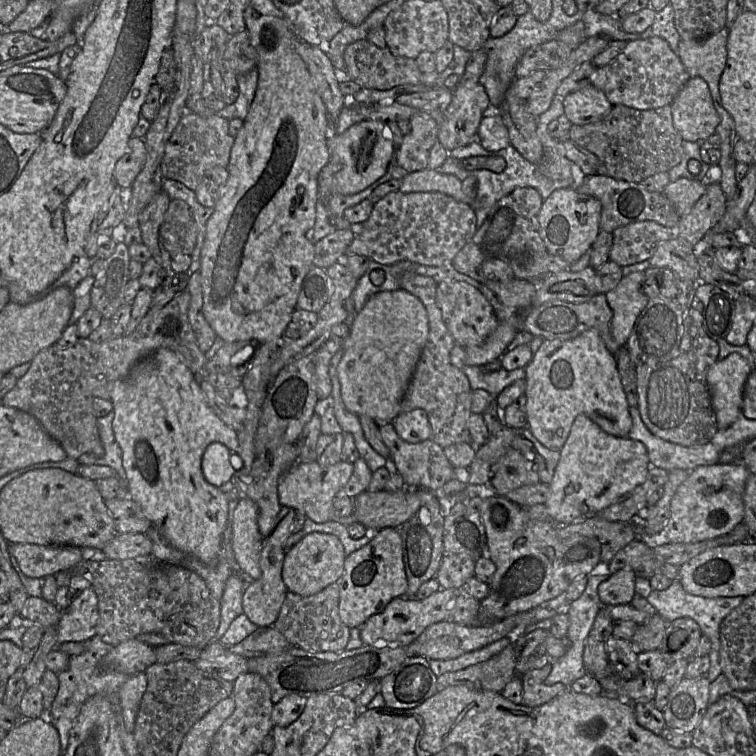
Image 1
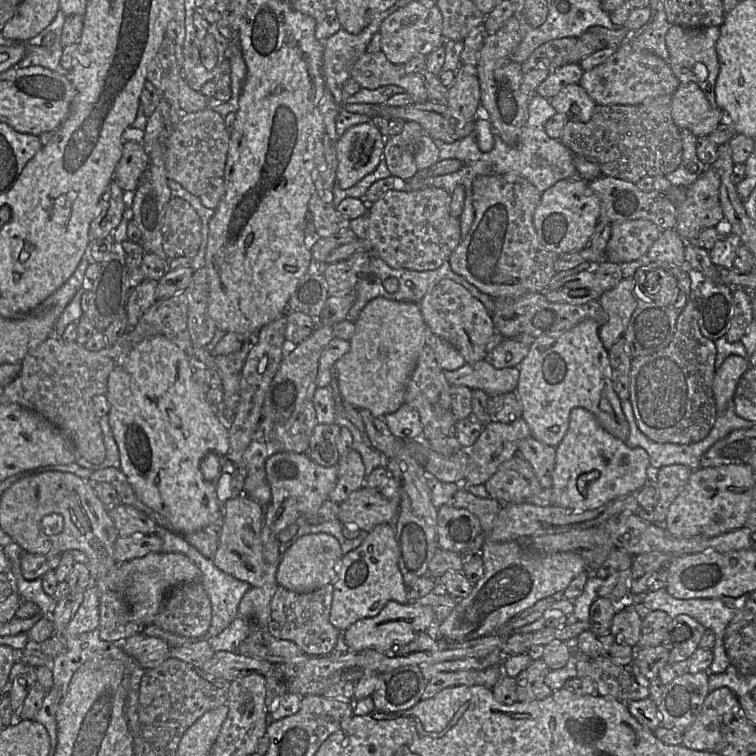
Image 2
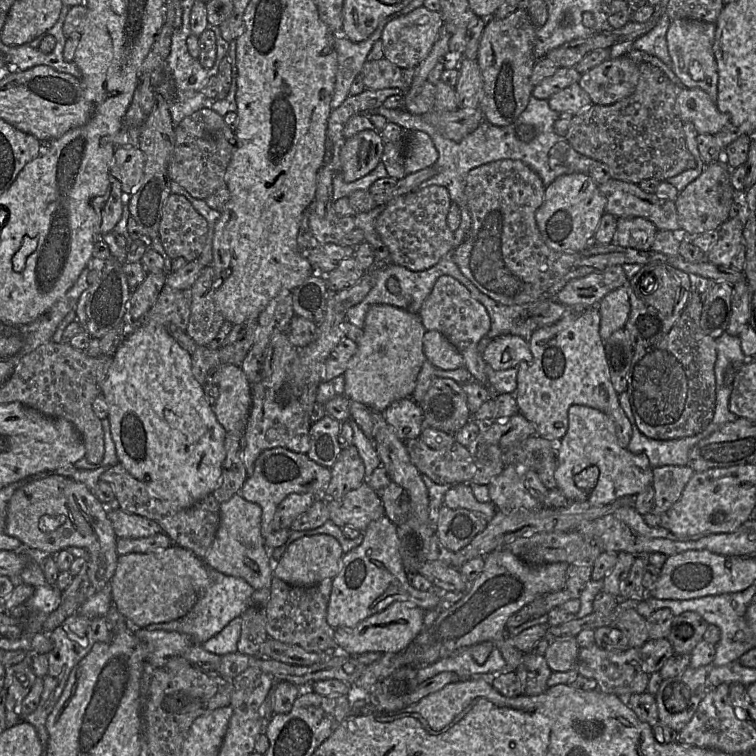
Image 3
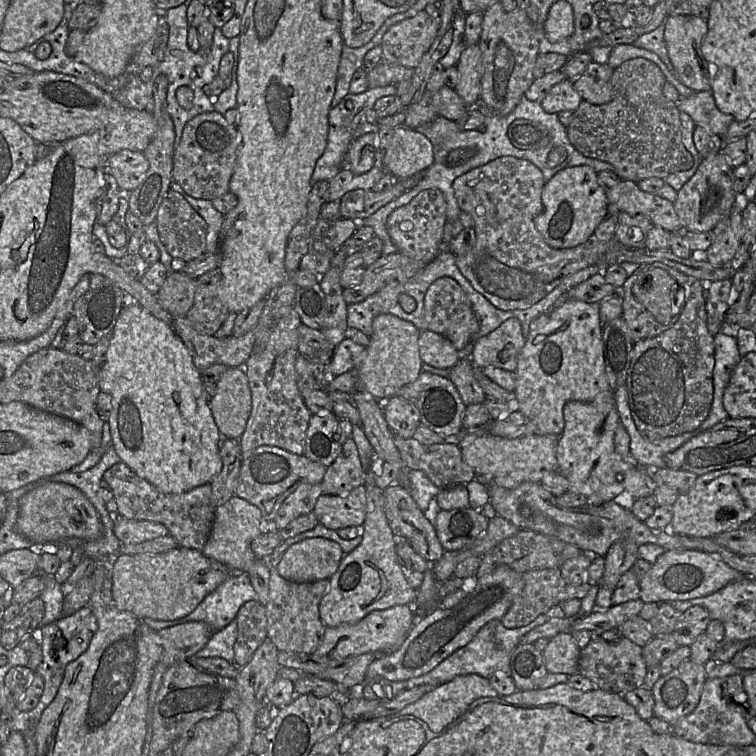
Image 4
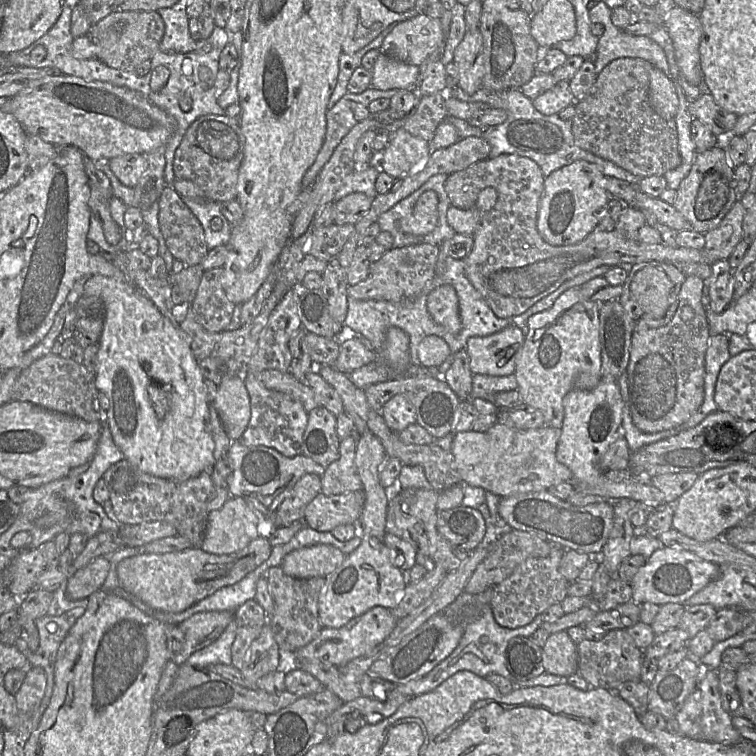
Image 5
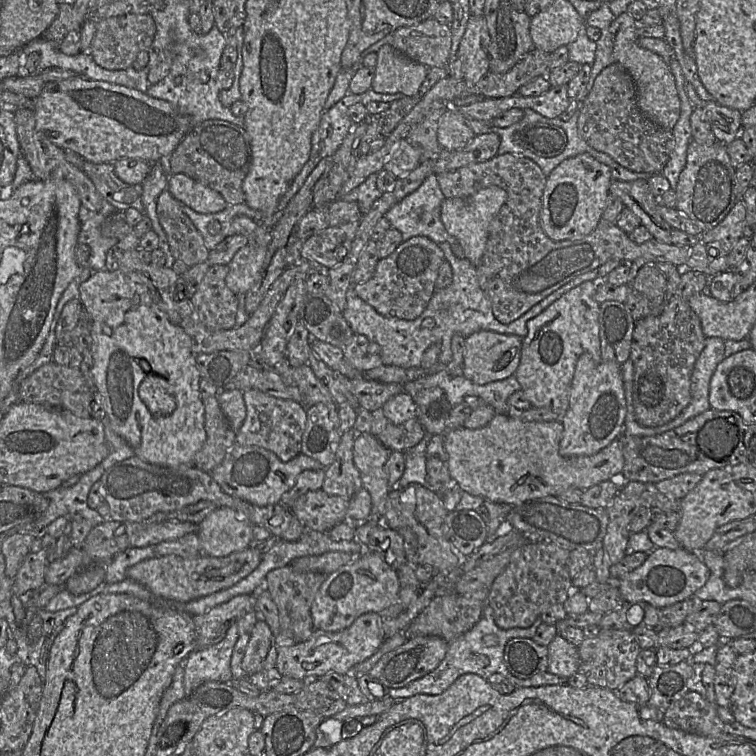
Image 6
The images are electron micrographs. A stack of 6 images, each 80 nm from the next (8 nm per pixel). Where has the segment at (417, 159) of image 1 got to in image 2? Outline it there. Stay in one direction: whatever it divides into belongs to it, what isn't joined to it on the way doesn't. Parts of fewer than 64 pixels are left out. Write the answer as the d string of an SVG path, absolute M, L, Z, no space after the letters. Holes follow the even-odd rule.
M407 121L400 134L385 139L383 159L391 176L406 181L417 173L415 154L425 133L419 123Z

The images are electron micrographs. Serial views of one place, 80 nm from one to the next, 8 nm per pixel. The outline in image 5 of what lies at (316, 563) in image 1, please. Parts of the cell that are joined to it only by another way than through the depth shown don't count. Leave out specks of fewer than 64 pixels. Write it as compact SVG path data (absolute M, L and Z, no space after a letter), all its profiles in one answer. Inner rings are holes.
M318 544L292 551L281 564L283 572L291 577L309 579L332 574L345 560L346 555L338 548Z

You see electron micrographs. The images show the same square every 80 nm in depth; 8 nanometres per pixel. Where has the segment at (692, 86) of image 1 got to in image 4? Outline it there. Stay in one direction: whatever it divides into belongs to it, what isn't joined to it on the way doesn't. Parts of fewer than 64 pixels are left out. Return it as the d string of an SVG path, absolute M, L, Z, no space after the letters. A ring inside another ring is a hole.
M711 91L694 92L689 97L681 98L676 106L680 112L688 114L695 125L719 136L723 136L734 121L732 115L717 108Z

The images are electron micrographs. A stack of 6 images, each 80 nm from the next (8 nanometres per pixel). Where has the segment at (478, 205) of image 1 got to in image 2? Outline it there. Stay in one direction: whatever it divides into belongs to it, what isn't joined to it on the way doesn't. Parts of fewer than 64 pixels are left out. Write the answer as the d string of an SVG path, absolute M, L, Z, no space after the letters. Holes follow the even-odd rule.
M534 94L530 98L528 107L528 118L522 127L520 140L515 146L506 144L500 136L495 133L494 146L489 152L482 152L479 149L475 135L469 135L453 143L445 143L441 140L433 140L439 150L439 160L457 159L462 162L461 168L450 174L444 174L424 179L416 173L409 182L400 182L398 190L420 190L428 187L442 188L452 194L458 185L465 189L465 201L462 214L460 215L460 227L462 237L470 231L475 211L472 199L472 183L477 176L503 175L514 173L528 180L541 193L553 186L560 180L578 177L578 172L573 163L574 154L562 143L560 139L550 138L545 131L547 121L556 114L556 110L550 100Z

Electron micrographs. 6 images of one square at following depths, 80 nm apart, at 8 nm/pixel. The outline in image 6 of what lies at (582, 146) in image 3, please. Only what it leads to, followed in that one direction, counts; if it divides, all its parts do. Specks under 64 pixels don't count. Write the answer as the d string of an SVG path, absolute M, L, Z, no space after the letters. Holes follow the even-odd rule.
M612 63L596 77L591 91L583 100L577 121L578 133L592 148L609 155L622 167L639 173L659 174L667 164L674 147L672 130L666 130L647 116L637 105L636 85L629 73L619 63Z

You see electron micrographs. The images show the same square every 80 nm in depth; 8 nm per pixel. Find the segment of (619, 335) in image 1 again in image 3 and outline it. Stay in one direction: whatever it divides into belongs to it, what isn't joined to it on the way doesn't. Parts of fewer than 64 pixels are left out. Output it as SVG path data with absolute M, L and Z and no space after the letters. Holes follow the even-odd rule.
M628 283L610 291L598 303L601 339L606 341L615 331L624 328L630 314Z

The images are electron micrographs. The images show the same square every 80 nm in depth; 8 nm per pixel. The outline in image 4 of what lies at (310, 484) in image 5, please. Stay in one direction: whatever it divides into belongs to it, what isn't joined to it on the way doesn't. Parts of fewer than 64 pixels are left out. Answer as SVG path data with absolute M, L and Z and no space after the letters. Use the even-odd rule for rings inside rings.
M321 483L299 485L281 504L272 522L272 529L283 529L294 519L313 511L321 495Z

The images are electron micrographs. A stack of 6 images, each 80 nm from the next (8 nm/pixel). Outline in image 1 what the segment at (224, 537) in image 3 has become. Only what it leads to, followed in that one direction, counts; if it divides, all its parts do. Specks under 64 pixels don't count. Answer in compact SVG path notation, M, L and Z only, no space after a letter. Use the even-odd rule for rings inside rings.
M239 498L233 513L232 547L237 572L245 583L257 580L261 576L260 553L263 537L258 528L258 505L250 498Z

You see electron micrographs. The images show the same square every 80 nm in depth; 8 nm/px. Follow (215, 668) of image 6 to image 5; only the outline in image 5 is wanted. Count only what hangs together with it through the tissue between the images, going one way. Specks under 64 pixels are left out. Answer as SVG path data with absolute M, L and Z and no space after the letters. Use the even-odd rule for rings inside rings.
M234 619L223 633L209 646L194 652L186 661L197 669L207 670L214 664L232 665L232 645L237 635L237 623Z

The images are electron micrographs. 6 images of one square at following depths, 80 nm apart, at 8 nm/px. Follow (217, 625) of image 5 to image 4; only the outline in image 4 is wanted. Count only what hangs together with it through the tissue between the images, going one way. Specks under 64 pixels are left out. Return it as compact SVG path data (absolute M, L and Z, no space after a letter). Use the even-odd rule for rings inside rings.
M191 621L157 631L162 645L160 662L168 667L188 661L211 638L213 631L201 621Z

